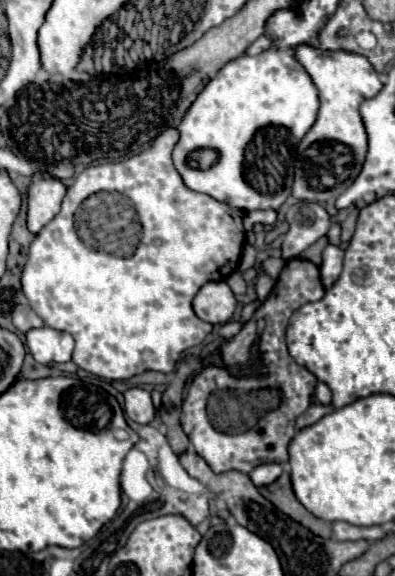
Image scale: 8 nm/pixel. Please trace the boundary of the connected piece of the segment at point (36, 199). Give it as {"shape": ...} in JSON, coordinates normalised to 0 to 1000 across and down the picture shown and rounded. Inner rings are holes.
{"shape":[[[91,309],[71,326],[71,399],[96,406],[152,365],[167,319],[147,309]]]}

